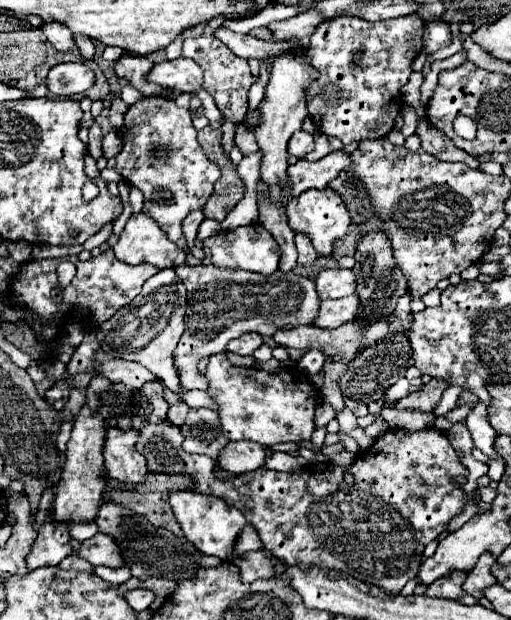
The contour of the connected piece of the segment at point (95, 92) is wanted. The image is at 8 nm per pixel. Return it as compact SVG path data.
M92 61L92 70L96 77L94 85L84 93L73 95L71 97L72 99L80 101L83 97L89 97L91 100L95 101L104 100L104 97L108 95L108 91L110 91L108 79L104 77L104 73L100 71L100 68L94 65L94 61Z

